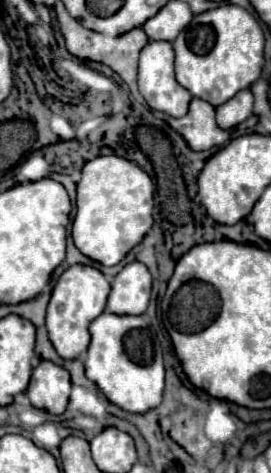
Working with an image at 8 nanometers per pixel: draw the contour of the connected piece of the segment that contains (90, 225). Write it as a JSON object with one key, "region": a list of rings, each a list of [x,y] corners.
{"region":[[[96,157],[82,169],[76,208],[76,217],[72,223],[74,245],[92,261],[116,265],[144,239],[154,223],[154,183],[146,171],[124,157]]]}

